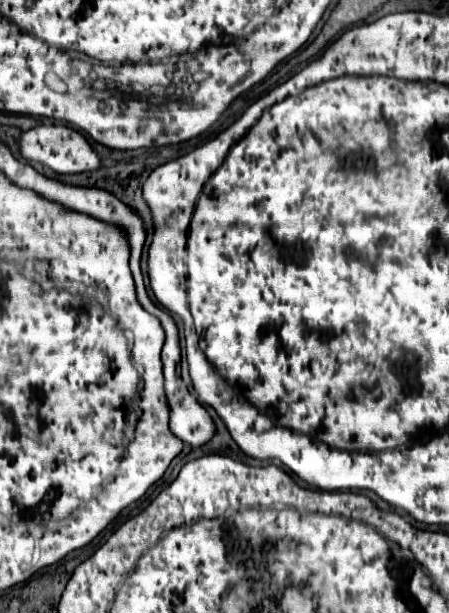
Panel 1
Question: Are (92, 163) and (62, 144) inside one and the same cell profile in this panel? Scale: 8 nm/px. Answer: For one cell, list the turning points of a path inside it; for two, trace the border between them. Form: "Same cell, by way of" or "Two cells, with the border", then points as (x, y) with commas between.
Same cell, by way of (83, 156), (74, 150), (69, 144)

